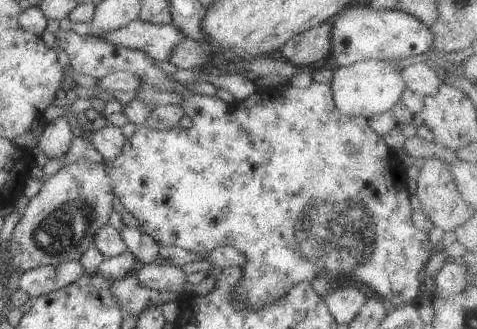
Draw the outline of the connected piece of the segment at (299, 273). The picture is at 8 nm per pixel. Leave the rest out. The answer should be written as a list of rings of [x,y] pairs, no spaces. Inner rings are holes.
[[[314,81],[310,87],[298,88],[287,83],[282,89],[276,89],[276,95],[270,101],[266,101],[265,90],[265,87],[260,87],[256,94],[236,103],[226,115],[210,123],[194,124],[188,129],[176,126],[164,130],[140,125],[132,137],[126,138],[122,151],[108,161],[104,169],[109,172],[114,195],[138,220],[139,230],[151,235],[160,245],[176,245],[197,254],[218,246],[230,246],[240,251],[247,262],[243,266],[244,275],[240,283],[232,291],[232,301],[242,307],[250,307],[250,310],[276,303],[276,299],[284,297],[285,290],[292,289],[294,285],[306,279],[322,297],[330,291],[330,288],[358,284],[381,298],[389,310],[420,301],[423,286],[418,280],[418,273],[424,269],[436,249],[430,243],[428,233],[416,228],[412,222],[413,211],[410,204],[412,194],[408,191],[407,168],[396,151],[389,147],[383,136],[378,135],[370,127],[368,118],[340,113],[333,101],[331,86],[328,84]]]

